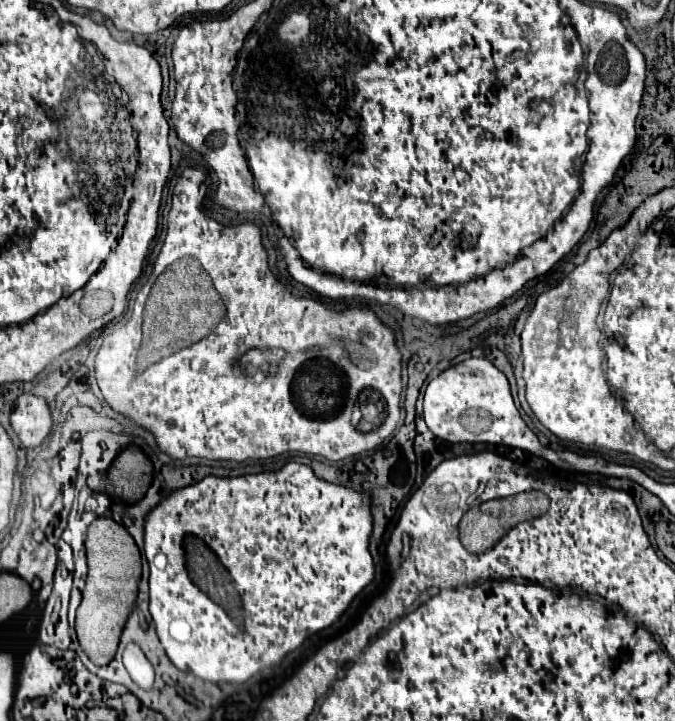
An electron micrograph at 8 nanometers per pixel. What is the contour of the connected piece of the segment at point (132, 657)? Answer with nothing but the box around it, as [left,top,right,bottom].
[123,643,155,689]

